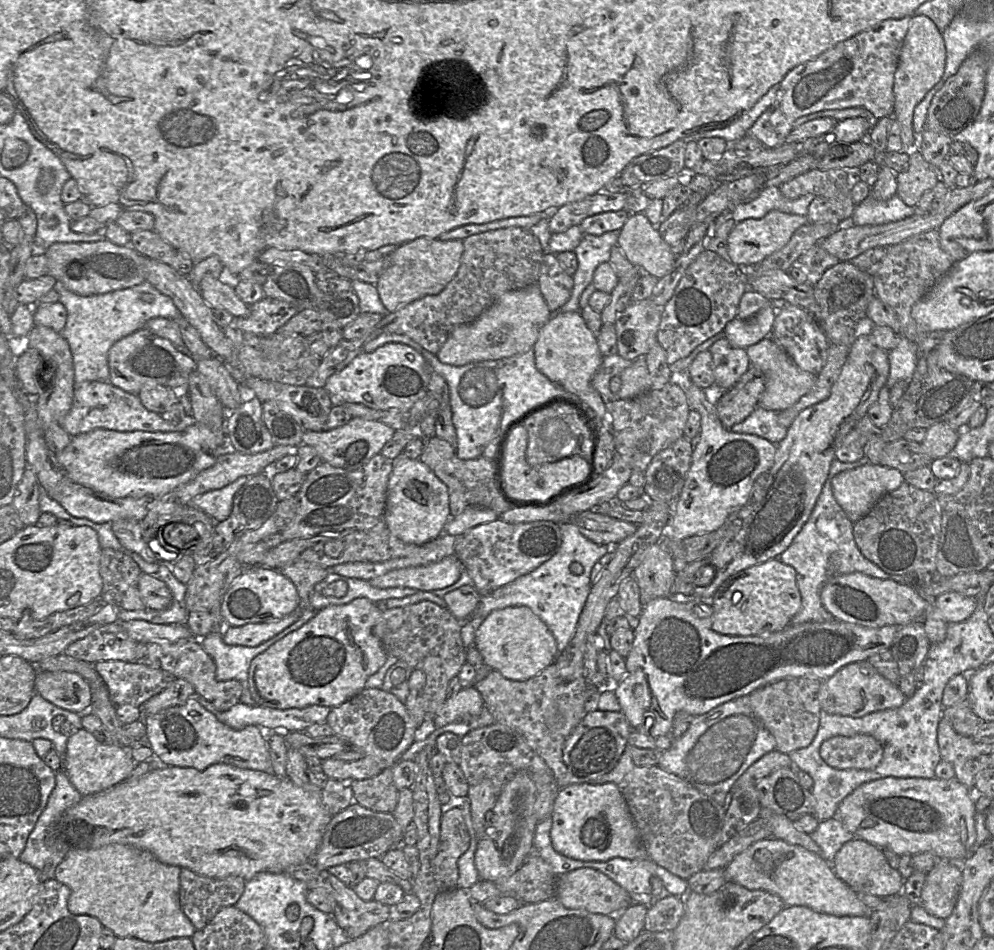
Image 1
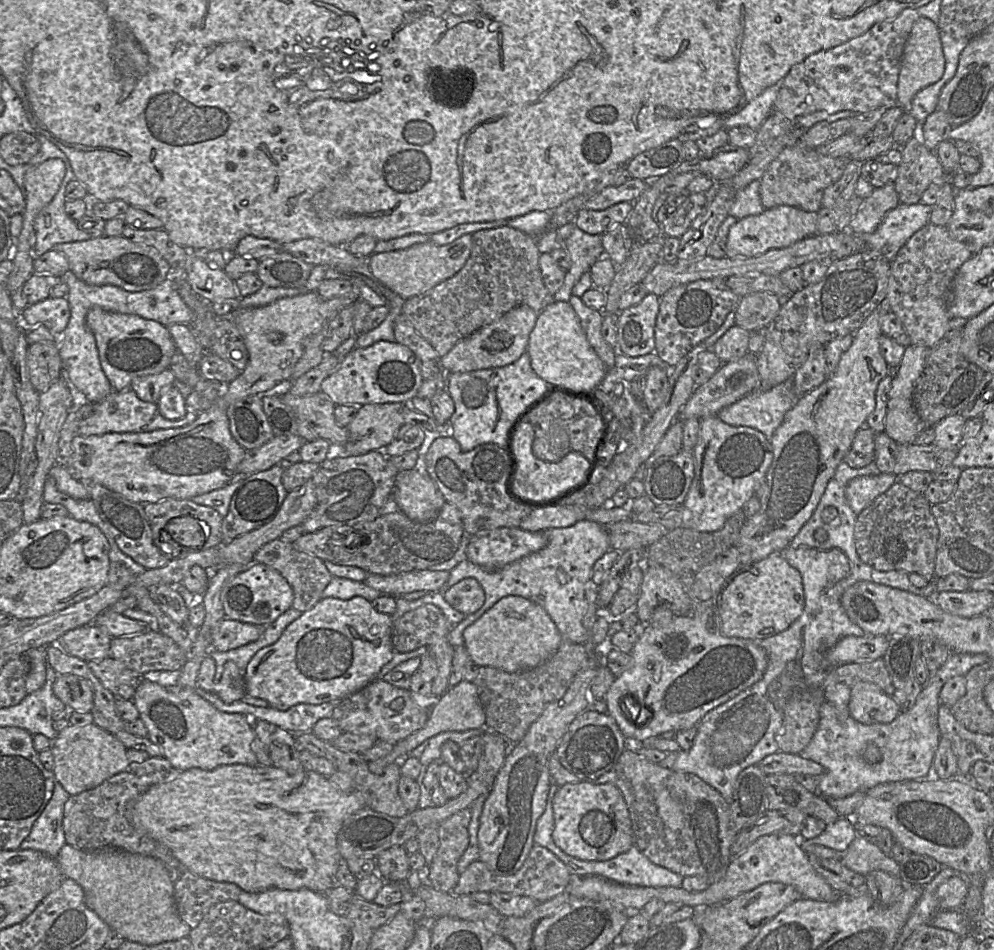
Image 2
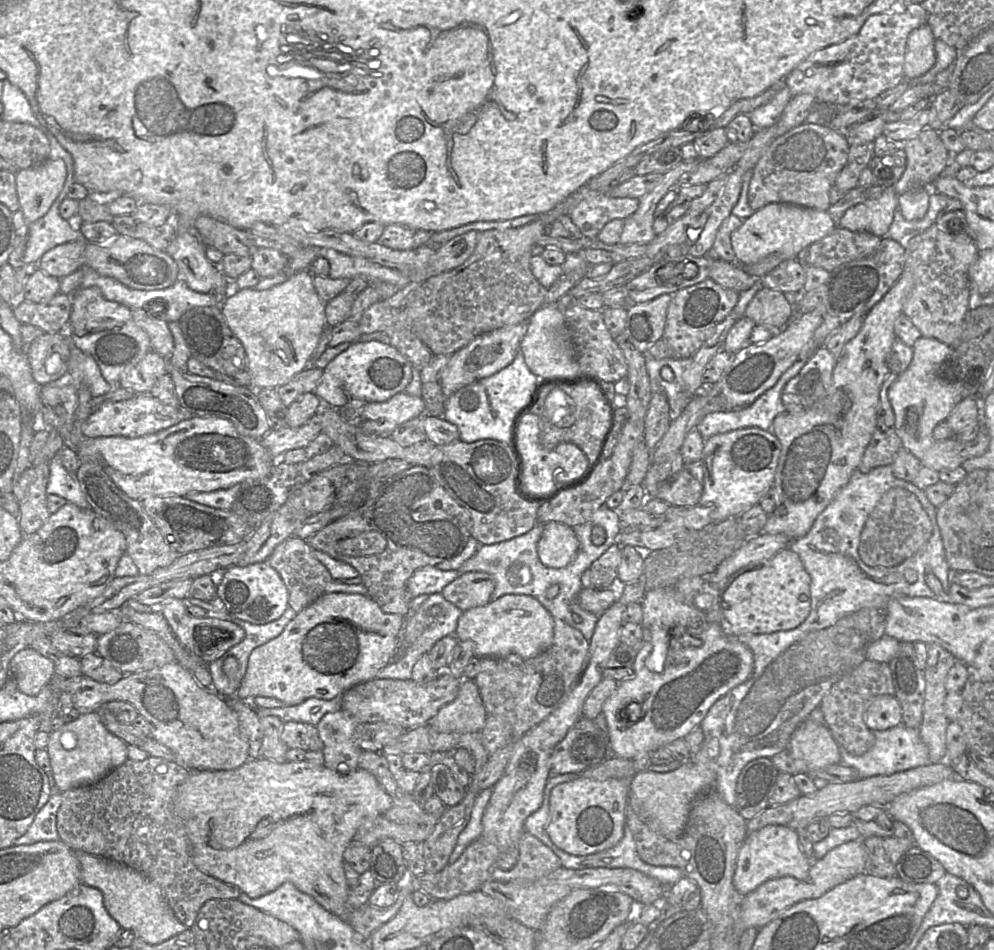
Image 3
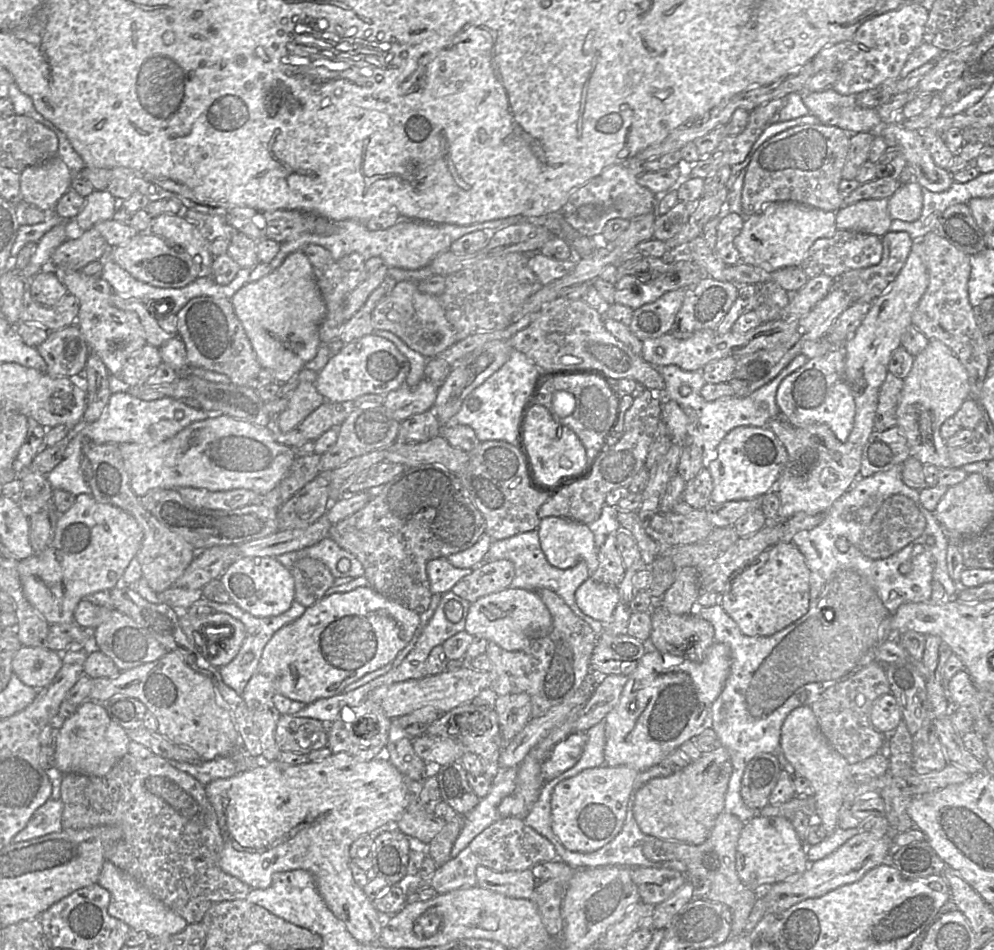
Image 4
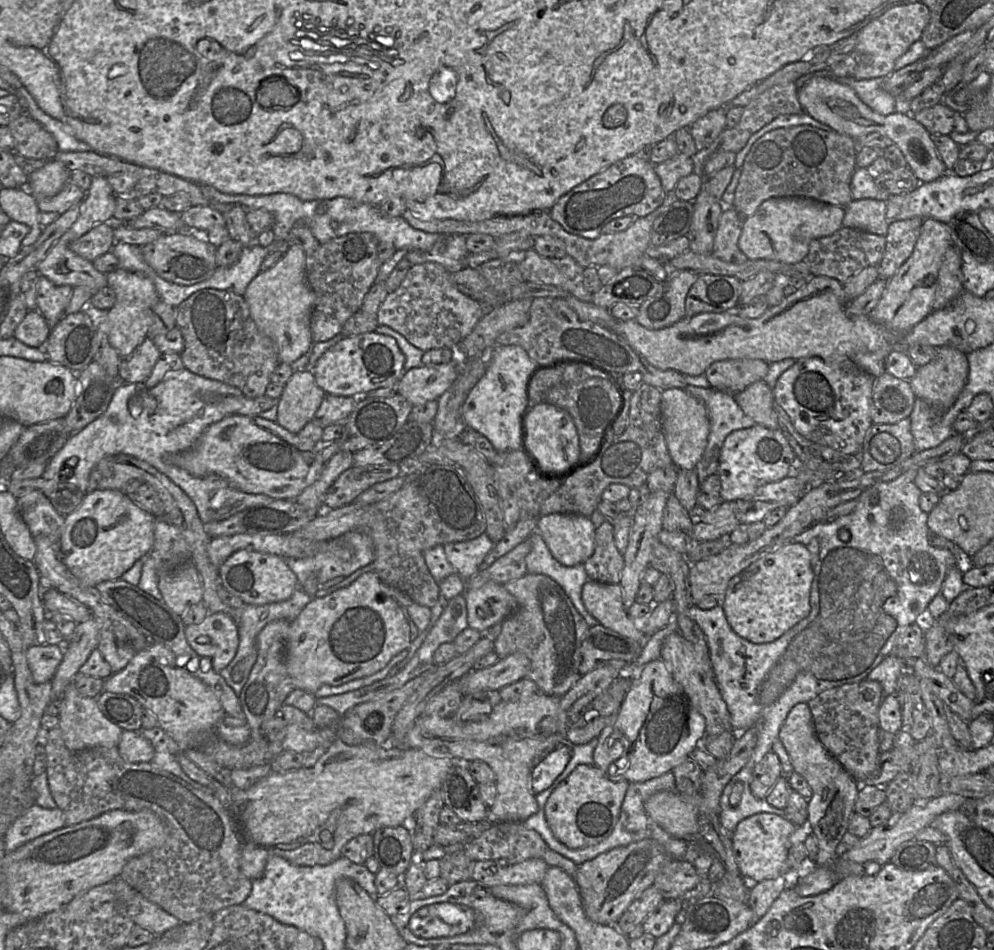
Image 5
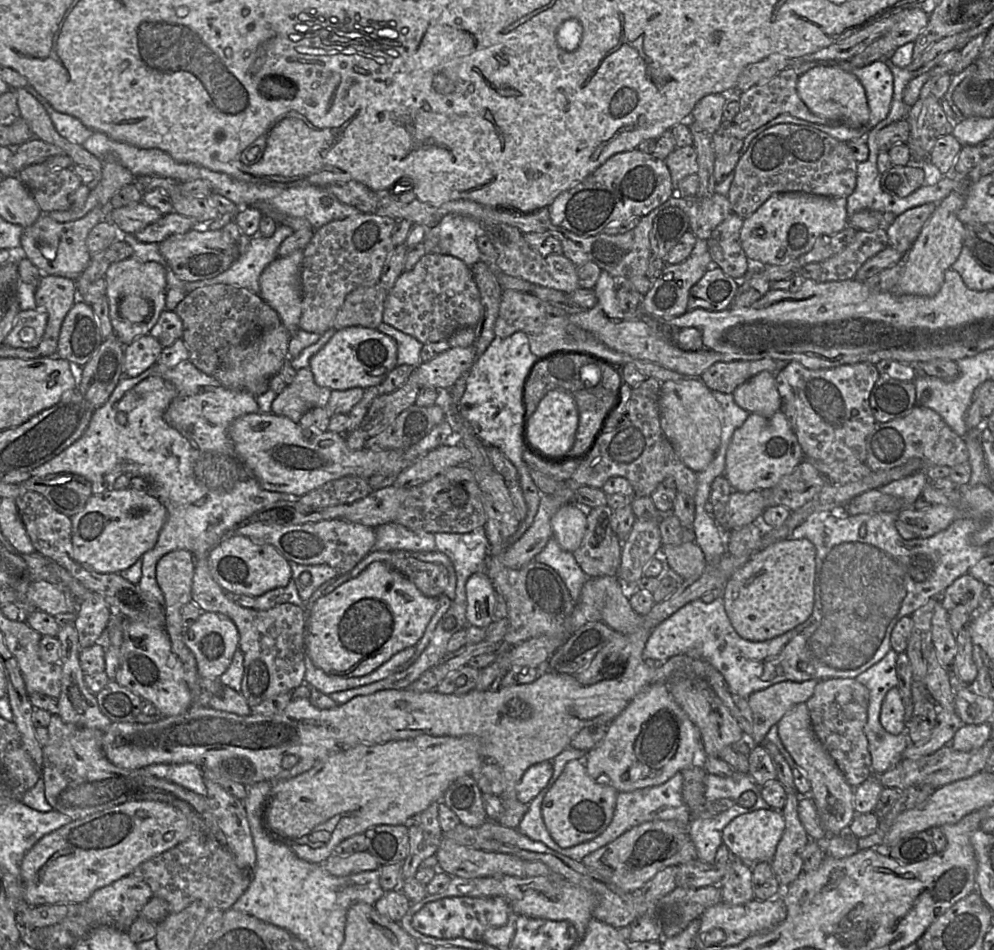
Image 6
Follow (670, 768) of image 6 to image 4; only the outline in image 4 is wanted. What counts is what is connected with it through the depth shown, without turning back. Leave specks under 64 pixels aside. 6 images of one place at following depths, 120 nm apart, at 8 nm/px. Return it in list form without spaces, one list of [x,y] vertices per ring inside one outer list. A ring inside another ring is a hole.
[[[649,640],[644,641],[646,652],[638,661],[635,671],[628,676],[627,682],[622,690],[617,705],[606,715],[605,717],[605,747],[604,747],[604,759],[605,765],[615,766],[629,766],[638,770],[639,772],[645,771],[648,768],[659,765],[660,762],[673,750],[680,747],[685,741],[692,740],[699,732],[708,726],[710,718],[710,710],[713,702],[717,699],[721,693],[725,681],[730,671],[730,650],[729,647],[722,643],[714,642],[708,650],[708,653],[702,662],[693,662],[688,659],[683,659],[679,664],[668,665],[662,658],[663,654],[650,644]]]

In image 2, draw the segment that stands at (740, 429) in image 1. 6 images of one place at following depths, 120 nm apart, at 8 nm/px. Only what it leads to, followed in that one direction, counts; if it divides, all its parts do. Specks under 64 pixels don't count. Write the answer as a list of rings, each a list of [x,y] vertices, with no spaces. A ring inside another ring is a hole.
[[[792,378],[768,390],[750,393],[720,410],[717,417],[731,426],[755,428],[770,440],[795,402]]]

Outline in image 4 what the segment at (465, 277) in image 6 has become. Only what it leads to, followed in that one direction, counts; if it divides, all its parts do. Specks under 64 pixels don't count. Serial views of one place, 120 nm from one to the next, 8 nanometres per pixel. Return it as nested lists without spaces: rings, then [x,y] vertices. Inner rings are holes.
[[[398,282],[390,295],[373,309],[371,322],[374,330],[390,331],[410,348],[427,358],[433,358],[457,342],[456,334],[446,318],[438,296],[421,292],[417,283]]]

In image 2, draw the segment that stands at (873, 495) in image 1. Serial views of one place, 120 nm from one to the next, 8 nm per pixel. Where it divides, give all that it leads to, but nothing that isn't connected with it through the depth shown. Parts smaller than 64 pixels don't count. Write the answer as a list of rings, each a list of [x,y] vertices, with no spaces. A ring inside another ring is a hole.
[[[894,473],[859,476],[848,483],[845,496],[851,509],[858,516],[876,497],[887,491],[898,480],[899,477]]]

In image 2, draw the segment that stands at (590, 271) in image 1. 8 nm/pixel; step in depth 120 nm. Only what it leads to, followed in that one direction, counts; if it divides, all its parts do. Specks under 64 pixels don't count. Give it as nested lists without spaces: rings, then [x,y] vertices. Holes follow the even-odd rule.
[[[574,227],[573,236],[562,242],[570,255],[570,268],[566,271],[563,285],[554,295],[555,301],[568,302],[572,289],[580,277],[590,270],[591,266],[603,257],[601,235],[592,235]]]

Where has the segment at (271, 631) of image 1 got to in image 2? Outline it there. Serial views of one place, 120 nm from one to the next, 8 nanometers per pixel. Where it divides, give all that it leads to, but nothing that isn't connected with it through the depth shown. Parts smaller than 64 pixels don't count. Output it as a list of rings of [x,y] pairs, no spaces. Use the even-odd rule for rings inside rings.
[[[224,618],[219,629],[214,633],[212,649],[226,652],[256,641],[265,631],[266,626],[242,623]]]

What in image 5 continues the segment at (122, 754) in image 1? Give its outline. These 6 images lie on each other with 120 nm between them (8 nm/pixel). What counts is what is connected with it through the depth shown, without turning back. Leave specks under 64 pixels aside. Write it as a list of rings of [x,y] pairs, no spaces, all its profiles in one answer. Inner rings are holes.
[[[71,682],[61,696],[62,707],[58,715],[59,727],[66,747],[71,751],[81,751],[93,747],[117,747],[123,729],[108,720],[99,709],[97,698],[81,695]]]

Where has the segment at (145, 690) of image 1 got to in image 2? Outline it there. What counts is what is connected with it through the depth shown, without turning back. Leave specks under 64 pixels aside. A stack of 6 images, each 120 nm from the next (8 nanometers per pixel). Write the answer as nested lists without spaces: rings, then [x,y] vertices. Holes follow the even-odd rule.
[[[113,658],[87,662],[94,675],[116,698],[132,700],[143,675],[129,669]]]

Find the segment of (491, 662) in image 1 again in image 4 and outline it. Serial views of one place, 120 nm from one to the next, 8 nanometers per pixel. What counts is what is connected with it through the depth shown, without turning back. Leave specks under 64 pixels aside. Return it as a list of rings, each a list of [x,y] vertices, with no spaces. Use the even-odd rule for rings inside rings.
[[[509,587],[472,603],[466,616],[464,631],[494,642],[506,651],[520,651],[527,648],[534,638],[547,635],[551,628],[550,612],[537,592]]]

